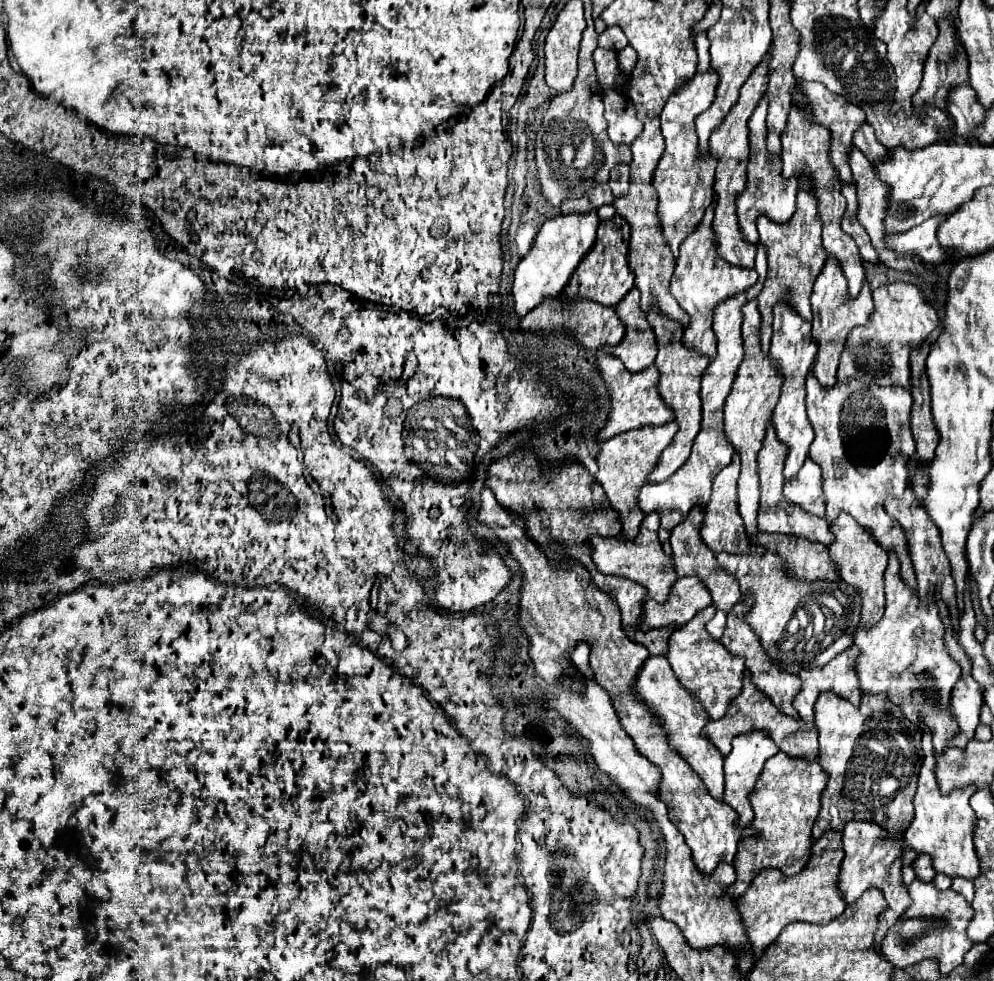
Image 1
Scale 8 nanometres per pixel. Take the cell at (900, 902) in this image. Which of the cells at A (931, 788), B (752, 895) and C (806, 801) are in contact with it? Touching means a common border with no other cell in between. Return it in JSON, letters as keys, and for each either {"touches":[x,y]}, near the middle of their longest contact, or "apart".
{"A":{"touches":[903,843]},"B":{"touches":[838,870]},"C":"apart"}

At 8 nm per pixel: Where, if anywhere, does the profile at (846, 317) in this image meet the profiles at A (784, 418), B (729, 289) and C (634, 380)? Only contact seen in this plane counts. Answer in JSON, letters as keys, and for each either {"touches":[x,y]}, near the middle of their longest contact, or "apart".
{"A":{"touches":[814,342]},"B":"apart","C":"apart"}

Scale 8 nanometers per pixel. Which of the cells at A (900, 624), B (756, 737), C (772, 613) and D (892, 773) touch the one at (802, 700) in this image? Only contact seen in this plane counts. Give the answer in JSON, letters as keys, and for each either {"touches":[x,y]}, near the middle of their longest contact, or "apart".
{"A":{"touches":[855,670]},"B":"apart","C":{"touches":[827,662]},"D":{"touches":[839,697]}}

